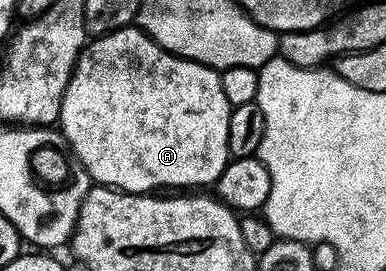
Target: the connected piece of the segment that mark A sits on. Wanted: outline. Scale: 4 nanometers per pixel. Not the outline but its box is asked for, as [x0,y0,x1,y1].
[59,25,231,194]

